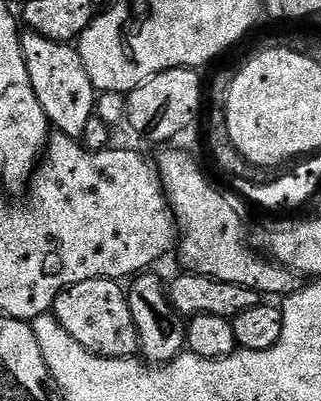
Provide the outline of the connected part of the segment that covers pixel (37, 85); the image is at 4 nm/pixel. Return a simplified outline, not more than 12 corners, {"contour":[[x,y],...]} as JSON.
{"contour":[[26,31],[24,63],[51,126],[81,138],[96,90],[77,48]]}

